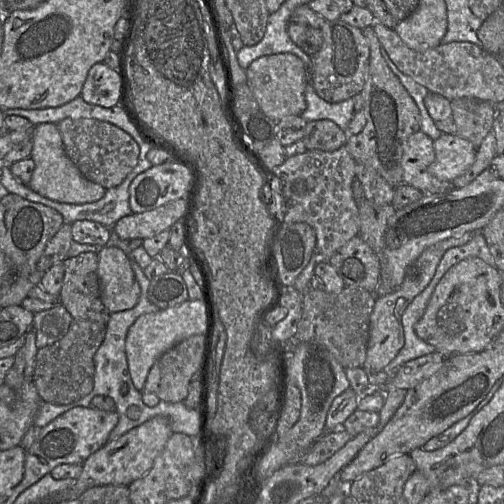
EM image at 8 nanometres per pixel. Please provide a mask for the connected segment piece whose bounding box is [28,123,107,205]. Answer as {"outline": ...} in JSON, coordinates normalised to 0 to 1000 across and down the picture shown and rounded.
{"outline":[[[113,246],[69,248],[63,284],[62,313],[69,323],[69,337],[56,369],[65,379],[111,401],[153,407],[192,401],[208,389],[212,375],[175,357],[135,312]]]}

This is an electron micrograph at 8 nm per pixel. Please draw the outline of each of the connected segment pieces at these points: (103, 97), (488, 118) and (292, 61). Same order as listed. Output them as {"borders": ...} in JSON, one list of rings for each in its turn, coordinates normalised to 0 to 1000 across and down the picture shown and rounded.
{"borders":[[[[196,123],[177,137],[159,190],[171,204],[222,214],[236,208],[236,177],[232,139]]],[[[907,194],[895,200],[903,266],[931,278],[948,296],[976,258],[986,226],[980,206],[940,194]]],[[[577,105],[514,113],[488,137],[490,167],[516,218],[546,242],[573,230],[595,230],[607,216],[607,137],[601,121]]]]}

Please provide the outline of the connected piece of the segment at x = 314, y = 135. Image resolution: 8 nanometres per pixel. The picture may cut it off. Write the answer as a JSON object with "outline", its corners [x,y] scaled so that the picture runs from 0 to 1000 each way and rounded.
{"outline":[[[627,238],[607,246],[599,276],[609,298],[657,302],[687,288],[692,266],[657,238]]]}

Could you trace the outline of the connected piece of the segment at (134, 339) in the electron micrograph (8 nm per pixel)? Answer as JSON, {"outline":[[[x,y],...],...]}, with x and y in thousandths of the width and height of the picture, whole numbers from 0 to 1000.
{"outline":[[[371,595],[355,605],[280,625],[258,649],[248,696],[266,768],[282,778],[296,734],[306,720],[349,683],[385,665],[407,663],[413,647],[411,611],[401,595]]]}

